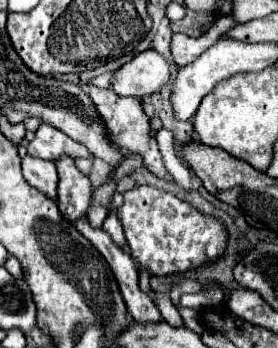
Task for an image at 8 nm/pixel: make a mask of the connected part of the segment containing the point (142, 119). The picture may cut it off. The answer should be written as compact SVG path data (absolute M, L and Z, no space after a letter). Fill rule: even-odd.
M89 86L89 96L97 108L97 112L101 114L105 126L107 126L107 132L109 132L109 138L123 150L123 152L129 152L129 154L141 154L143 156L143 166L149 168L153 174L161 176L161 178L167 178L171 180L171 176L167 174L165 166L163 166L163 160L161 160L161 154L159 154L159 148L157 148L157 142L155 138L151 138L149 134L149 116L143 112L143 106L141 106L141 100L139 98L131 98L131 96L119 96L115 94L113 90L109 88L99 88L99 86Z

